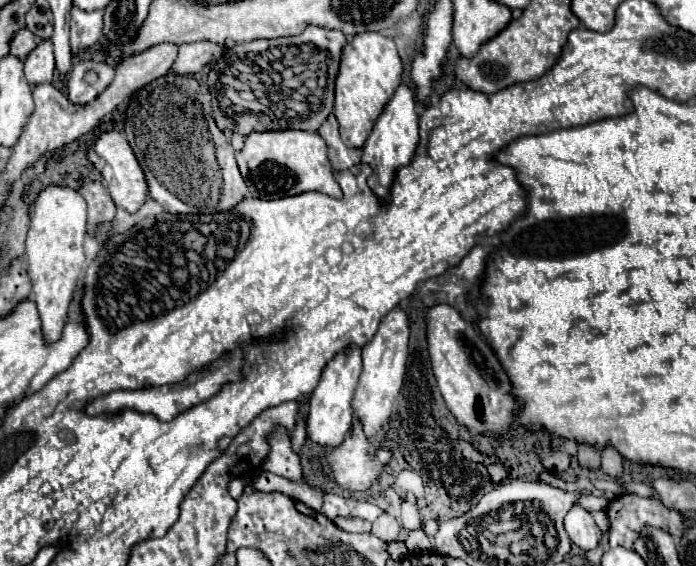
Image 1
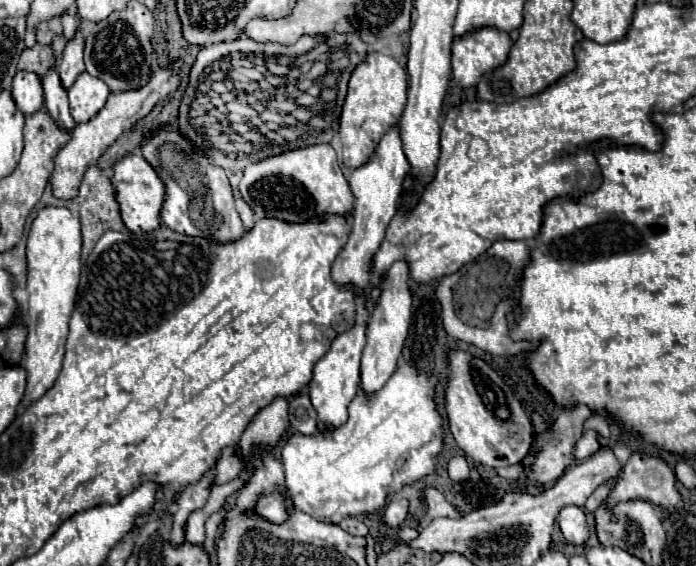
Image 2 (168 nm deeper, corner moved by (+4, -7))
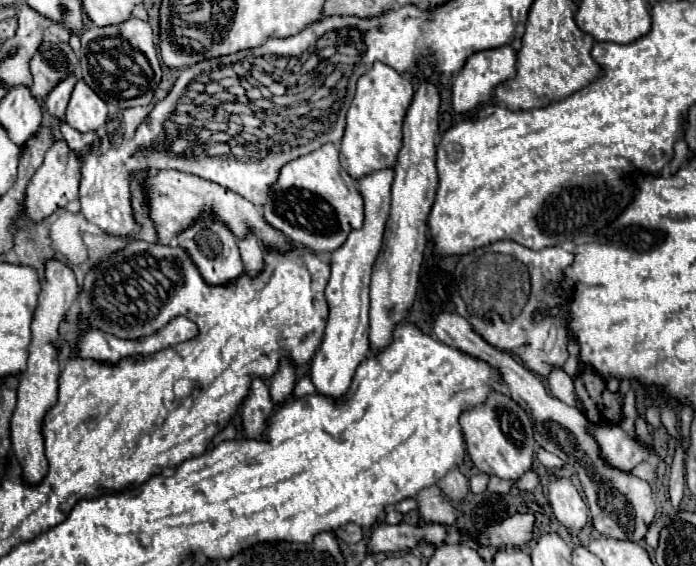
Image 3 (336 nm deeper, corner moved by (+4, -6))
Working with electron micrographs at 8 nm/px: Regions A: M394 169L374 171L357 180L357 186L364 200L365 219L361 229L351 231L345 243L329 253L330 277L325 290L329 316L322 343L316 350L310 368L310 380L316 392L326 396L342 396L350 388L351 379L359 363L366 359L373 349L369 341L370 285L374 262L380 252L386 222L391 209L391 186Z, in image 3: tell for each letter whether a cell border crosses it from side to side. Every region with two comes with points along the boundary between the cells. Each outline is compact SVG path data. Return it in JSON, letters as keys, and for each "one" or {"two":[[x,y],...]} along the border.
{"A":"one"}

